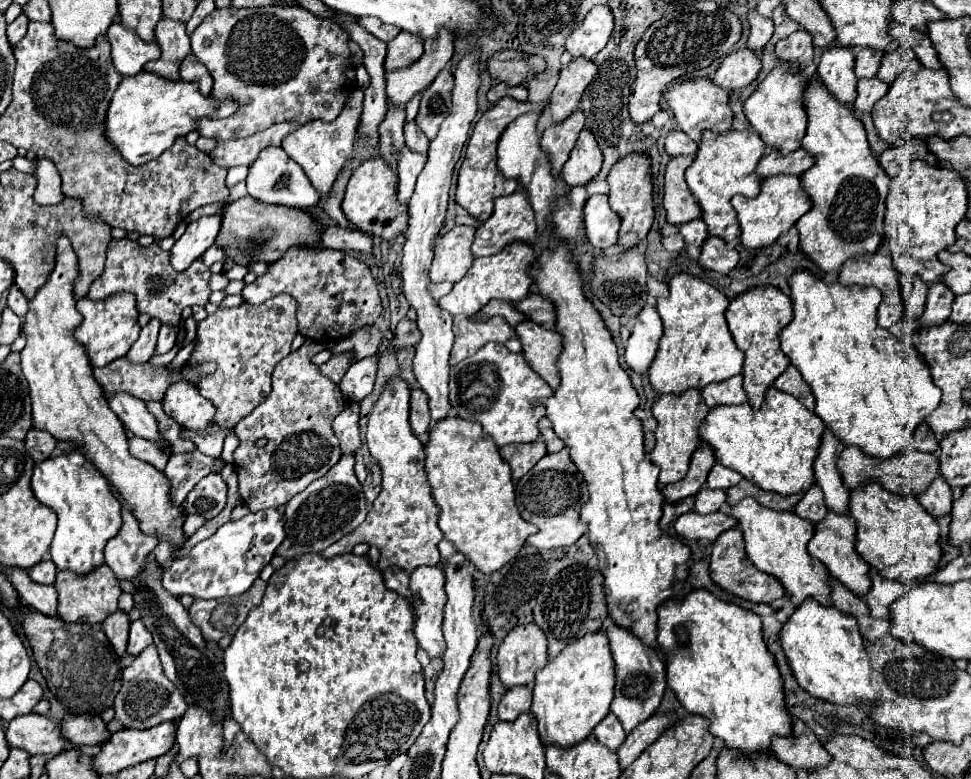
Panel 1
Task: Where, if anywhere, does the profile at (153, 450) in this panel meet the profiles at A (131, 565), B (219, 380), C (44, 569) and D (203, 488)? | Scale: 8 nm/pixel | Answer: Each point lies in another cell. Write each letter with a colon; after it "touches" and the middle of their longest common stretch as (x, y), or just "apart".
A: apart
B: apart
C: apart
D: apart

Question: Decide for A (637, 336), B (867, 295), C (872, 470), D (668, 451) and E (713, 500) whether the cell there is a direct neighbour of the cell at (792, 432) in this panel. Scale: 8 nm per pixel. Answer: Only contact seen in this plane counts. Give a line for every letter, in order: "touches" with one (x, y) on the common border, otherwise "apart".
A: apart
B: touches (819, 445)
C: apart
D: touches (700, 424)
E: touches (714, 488)

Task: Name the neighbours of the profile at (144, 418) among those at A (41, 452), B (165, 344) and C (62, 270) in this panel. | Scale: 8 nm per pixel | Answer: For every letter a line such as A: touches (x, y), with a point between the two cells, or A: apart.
A: apart
B: apart
C: touches (114, 413)

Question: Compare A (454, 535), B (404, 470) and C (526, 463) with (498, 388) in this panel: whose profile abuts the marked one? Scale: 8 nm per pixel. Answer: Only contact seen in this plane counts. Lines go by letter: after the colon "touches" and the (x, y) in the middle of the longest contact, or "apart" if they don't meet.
A: touches (481, 428)
B: apart
C: touches (519, 443)

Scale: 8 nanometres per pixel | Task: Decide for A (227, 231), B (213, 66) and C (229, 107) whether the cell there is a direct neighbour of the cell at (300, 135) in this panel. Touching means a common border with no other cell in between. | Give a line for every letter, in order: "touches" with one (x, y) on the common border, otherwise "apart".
A: apart
B: touches (335, 117)
C: apart

